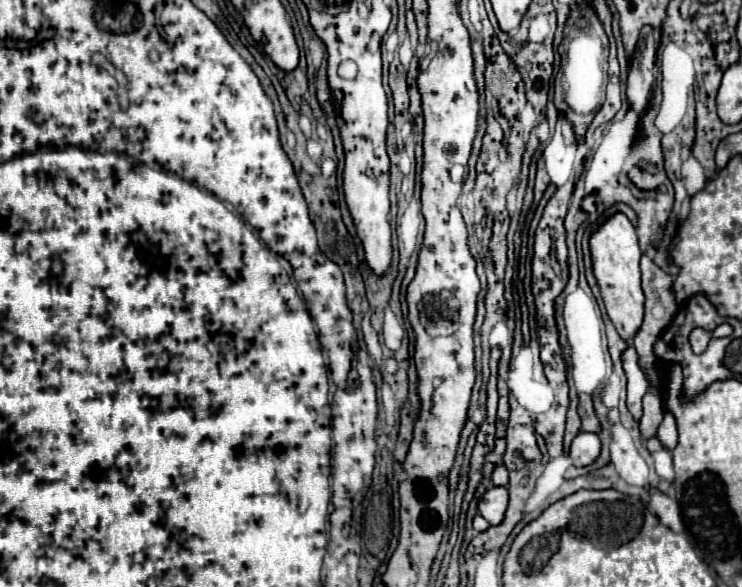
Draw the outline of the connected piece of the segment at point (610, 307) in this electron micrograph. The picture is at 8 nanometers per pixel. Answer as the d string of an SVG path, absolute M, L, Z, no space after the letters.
M624 214L612 216L598 228L596 234L592 234L590 252L592 252L594 276L598 280L608 318L612 320L616 332L626 340L626 344L632 344L644 320L644 290L642 290L642 272L640 272L642 252L638 248L636 228L630 224L630 220Z

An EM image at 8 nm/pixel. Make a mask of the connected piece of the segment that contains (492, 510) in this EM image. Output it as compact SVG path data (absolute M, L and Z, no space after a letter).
M490 488L480 504L478 504L478 512L492 524L498 526L504 522L506 518L506 510L508 510L508 488Z

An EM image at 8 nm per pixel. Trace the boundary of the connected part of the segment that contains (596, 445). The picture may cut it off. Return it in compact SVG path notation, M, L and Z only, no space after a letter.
M580 432L570 446L570 458L574 466L590 466L602 450L602 440L598 434L592 432Z

